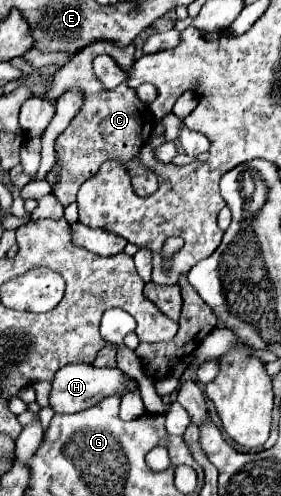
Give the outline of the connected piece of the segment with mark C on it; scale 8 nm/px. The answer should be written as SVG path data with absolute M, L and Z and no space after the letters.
M93 41L93 45L81 49L81 53L77 53L67 65L61 67L61 71L57 71L50 91L43 95L45 99L56 101L58 96L74 86L85 94L85 103L81 111L55 141L55 167L45 177L53 187L53 195L63 207L75 201L77 189L83 181L81 175L95 175L101 163L107 159L119 159L129 171L133 171L133 191L137 195L145 197L157 191L157 175L145 169L139 161L139 151L151 137L145 131L155 125L155 117L149 113L149 107L141 99L137 99L131 87L119 85L117 89L111 91L103 89L103 85L91 73L91 61L101 53L111 55L119 65L131 65L135 43L129 43L125 45L125 49L121 49L119 45L113 45L113 41Z

